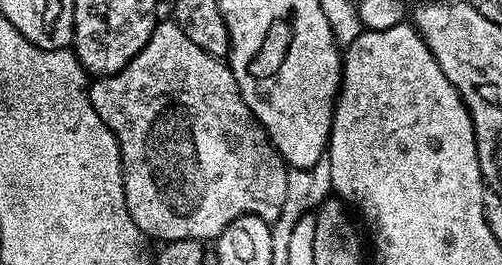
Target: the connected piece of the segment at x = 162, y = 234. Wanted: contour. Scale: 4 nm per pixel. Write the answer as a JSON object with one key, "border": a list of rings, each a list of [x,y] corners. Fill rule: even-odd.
{"border":[[[167,18],[165,22],[156,23],[149,42],[137,53],[117,74],[112,76],[100,76],[92,79],[89,84],[91,94],[91,105],[93,110],[105,122],[105,126],[115,136],[119,144],[119,158],[123,161],[123,189],[125,190],[125,202],[133,222],[139,227],[144,237],[152,241],[170,242],[172,240],[198,240],[200,242],[211,242],[218,238],[225,226],[229,226],[237,218],[242,216],[256,216],[268,222],[274,222],[279,218],[287,190],[288,165],[283,163],[279,152],[271,145],[270,138],[265,134],[262,123],[255,119],[255,113],[245,106],[245,98],[241,98],[241,90],[233,78],[230,67],[220,57],[205,54],[201,46],[189,42],[185,34],[175,24],[174,20]]]}

